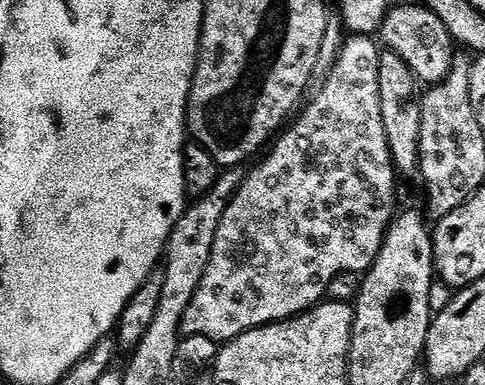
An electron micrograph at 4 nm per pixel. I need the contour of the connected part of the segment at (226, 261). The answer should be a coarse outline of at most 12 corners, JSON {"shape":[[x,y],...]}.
{"shape":[[380,45],[230,198],[182,337],[225,343],[370,268],[399,174]]}

